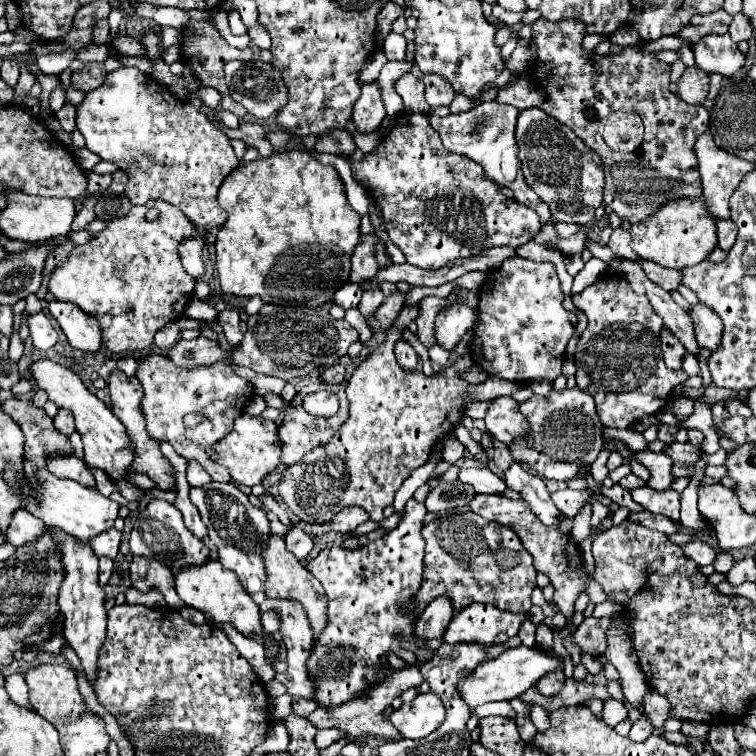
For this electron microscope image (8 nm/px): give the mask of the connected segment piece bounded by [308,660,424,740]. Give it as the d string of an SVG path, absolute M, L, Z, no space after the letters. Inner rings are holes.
M416 660L414 664L408 664L402 670L392 670L386 680L382 684L378 684L376 688L372 688L372 692L366 698L358 698L358 700L348 700L348 704L342 704L340 708L332 708L332 712L326 712L324 708L316 708L308 720L318 728L338 728L344 730L350 738L356 736L384 736L386 740L398 740L400 732L396 732L396 728L388 722L388 718L384 716L384 708L388 708L392 704L394 698L398 698L404 690L412 688L412 686L420 686L424 682L424 676L420 676L420 664L422 660Z

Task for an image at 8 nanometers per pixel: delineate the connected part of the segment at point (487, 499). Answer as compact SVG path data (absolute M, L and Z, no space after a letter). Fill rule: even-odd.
M476 494L470 500L470 510L480 514L486 520L496 520L498 524L504 524L508 528L512 528L524 548L534 556L534 566L538 572L546 574L552 580L552 586L556 588L552 602L560 608L560 612L566 616L566 626L572 626L572 614L574 614L574 602L580 596L580 592L586 590L586 572L584 572L584 560L580 556L580 548L578 544L572 542L572 538L562 536L556 526L544 526L540 524L540 520L536 520L536 516L532 516L528 504L524 504L524 500L510 500L502 494Z

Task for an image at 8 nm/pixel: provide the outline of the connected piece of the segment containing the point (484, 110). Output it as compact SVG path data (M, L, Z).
M482 102L478 108L472 108L464 114L448 114L448 116L436 116L436 114L428 114L428 122L432 124L434 130L440 132L442 144L456 154L468 156L474 162L482 164L486 174L502 184L508 186L514 194L516 200L532 210L536 210L536 214L540 216L542 226L548 224L552 220L550 208L548 204L544 204L536 192L532 192L524 180L524 174L520 172L520 160L518 160L518 148L516 148L516 140L514 140L514 126L516 126L516 118L518 118L518 108L508 106L508 104L498 104L498 102Z

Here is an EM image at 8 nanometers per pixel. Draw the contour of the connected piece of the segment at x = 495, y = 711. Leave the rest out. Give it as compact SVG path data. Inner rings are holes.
M508 701L489 702L478 706L476 710L474 710L474 714L476 714L478 718L484 718L488 716L503 716L512 718L512 720L516 720L516 712L512 710L512 706L510 706Z

